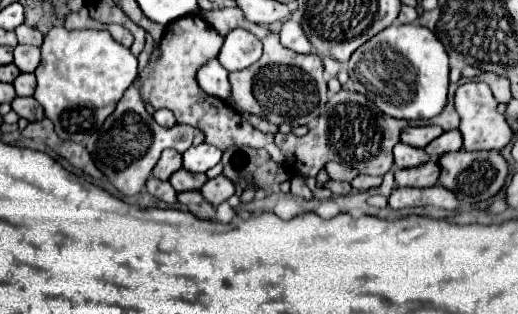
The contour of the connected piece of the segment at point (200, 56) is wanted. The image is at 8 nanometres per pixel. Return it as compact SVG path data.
M184 16L176 22L166 26L166 32L160 40L162 56L152 66L144 68L140 72L140 94L154 110L168 108L178 124L190 124L194 128L200 128L206 136L206 142L216 146L218 150L228 150L230 146L250 146L250 148L264 148L274 162L284 162L284 152L274 144L274 134L264 134L256 128L252 128L230 104L226 104L220 98L208 96L196 82L196 72L200 66L204 66L208 60L216 58L220 48L224 44L224 38L208 24L202 16Z

